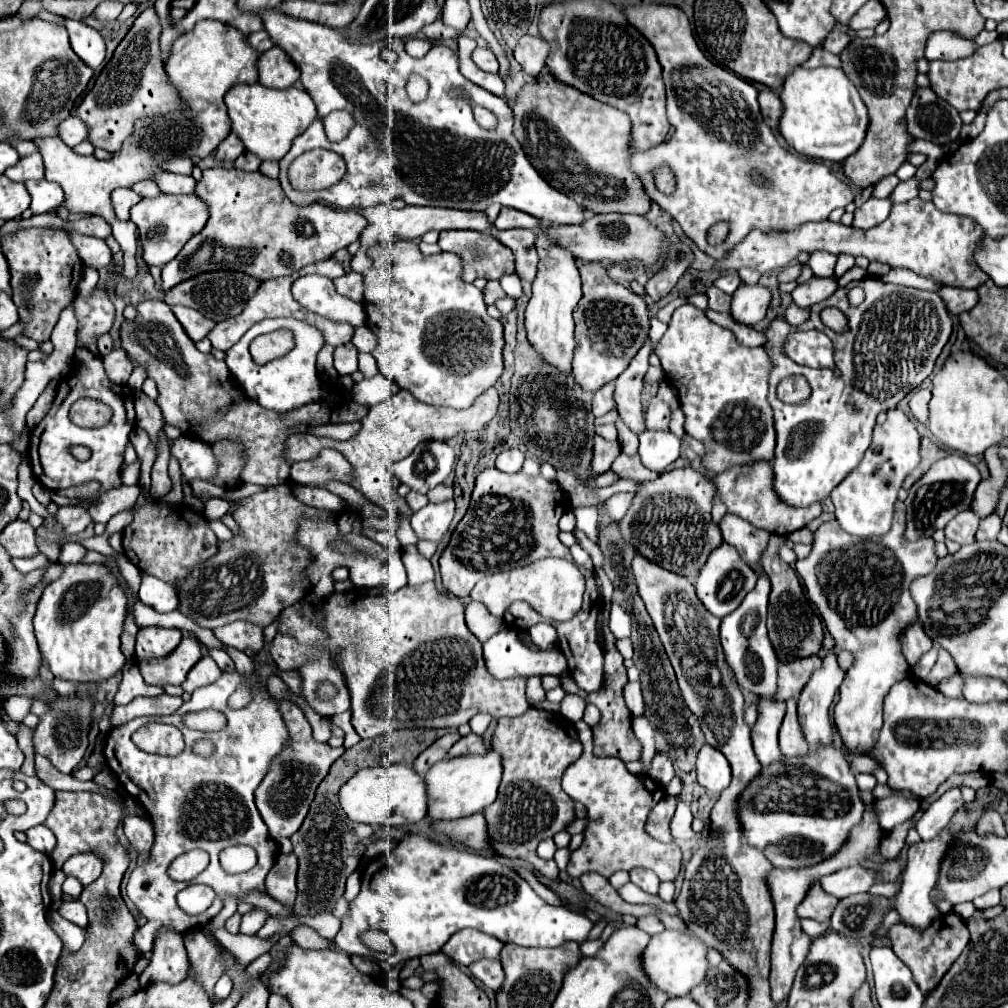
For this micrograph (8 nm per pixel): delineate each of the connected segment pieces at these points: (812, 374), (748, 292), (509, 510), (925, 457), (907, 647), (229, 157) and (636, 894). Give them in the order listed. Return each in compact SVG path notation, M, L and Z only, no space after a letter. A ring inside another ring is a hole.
M864 277L860 281L852 281L846 287L838 287L832 297L826 301L820 301L810 307L810 317L794 327L786 319L774 319L764 331L766 343L762 345L772 361L772 369L768 373L768 403L774 411L774 429L776 429L776 453L774 453L774 487L782 501L796 507L808 507L820 499L826 499L830 491L860 463L860 457L868 449L872 441L872 429L876 423L876 415L880 411L894 409L898 401L902 401L908 391L918 387L934 369L934 363L942 351L942 347L948 343L948 337L952 333L952 317L938 293L922 291L914 287L902 287L892 283L882 283L876 277ZM860 285L866 293L866 299L852 307L848 303L848 291ZM824 307L838 307L846 319L848 319L848 331L836 333L830 327L826 327L820 321L820 311ZM794 329L820 329L824 331L832 343L834 343L834 369L810 369L800 367L794 361L786 359L782 353L782 341L788 333ZM788 373L802 373L808 377L808 383L812 387L812 395L808 401L800 405L786 405L776 397L776 385L782 381Z
M740 285L740 289L732 295L730 315L736 323L752 327L762 321L766 309L770 305L770 289L762 285Z
M484 469L476 477L466 515L452 531L450 543L440 555L444 587L456 597L468 597L484 575L524 567L544 557L572 561L570 549L558 539L558 519L566 511L568 499L556 481L546 481L544 477L530 479L522 471L506 475L498 469Z
M922 437L922 445L920 445L920 457L922 457L922 461L920 461L920 465L904 479L902 487L904 487L904 489L910 489L912 483L916 483L918 477L922 477L932 463L936 463L938 459L942 459L942 457L946 457L946 455L948 455L948 453L946 453L944 449L936 447L928 437Z
M916 621L916 625L910 625L904 631L904 637L900 637L900 645L902 645L902 653L910 665L910 669L914 671L914 667L918 665L920 657L932 649L932 639L924 633L920 621Z
M230 133L214 151L216 161L234 161L238 155L244 153L244 145L240 145L240 139L236 139L234 133Z
M626 883L624 887L620 887L620 889L618 889L618 895L620 895L626 903L650 905L650 907L654 907L654 909L658 909L658 911L672 913L672 915L680 915L674 903L664 903L658 895L648 895L648 893L644 893L640 887L636 887L634 883Z

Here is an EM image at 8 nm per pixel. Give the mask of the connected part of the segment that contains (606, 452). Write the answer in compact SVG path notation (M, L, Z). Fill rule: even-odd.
M596 437L594 445L594 459L592 459L592 469L594 473L606 473L614 459L622 453L618 441L606 441L604 437Z

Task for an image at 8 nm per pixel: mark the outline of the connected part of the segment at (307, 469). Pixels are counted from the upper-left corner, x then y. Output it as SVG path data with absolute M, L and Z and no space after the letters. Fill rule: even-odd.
M322 449L316 459L296 461L292 465L290 477L294 483L302 483L302 485L314 485L314 483L318 485L332 479L348 483L350 467L348 461L344 461L344 457L340 457L340 453L336 453L334 449Z

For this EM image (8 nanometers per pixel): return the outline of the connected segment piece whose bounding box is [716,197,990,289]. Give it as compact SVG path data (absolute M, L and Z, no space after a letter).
M912 199L906 203L898 203L892 207L892 213L888 215L888 221L868 229L852 229L842 223L822 221L822 223L804 223L792 233L774 233L764 235L760 231L752 231L740 245L736 245L730 255L716 263L718 269L732 269L738 271L742 267L756 269L760 273L766 271L780 271L784 269L800 251L812 253L812 251L828 251L828 253L850 253L854 257L868 257L870 261L888 263L892 267L908 267L916 271L918 275L928 275L936 279L938 285L950 285L950 287L964 287L964 289L976 289L984 285L990 277L976 265L974 251L976 245L980 245L980 239L984 237L984 229L960 215L946 215L940 213L932 201Z

